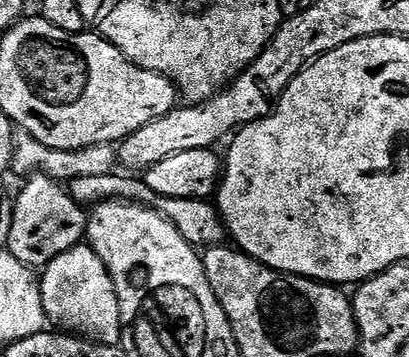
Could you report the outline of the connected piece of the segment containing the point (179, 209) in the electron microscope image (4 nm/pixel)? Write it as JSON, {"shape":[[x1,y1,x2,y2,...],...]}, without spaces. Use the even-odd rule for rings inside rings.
{"shape":[[112,172,103,176,81,176,69,182,69,198,75,202,91,202,98,204,108,200,134,200,142,205,150,206,156,210,162,218,168,218,185,236,189,245,196,248,206,248,208,246,217,246,224,241,225,227,222,218,219,217,218,209,210,201,201,198,166,198,160,194,154,194,146,184,146,181,139,182,135,176,124,176,119,172],[127,177,127,178,122,178],[211,205,211,206,210,206]]}

